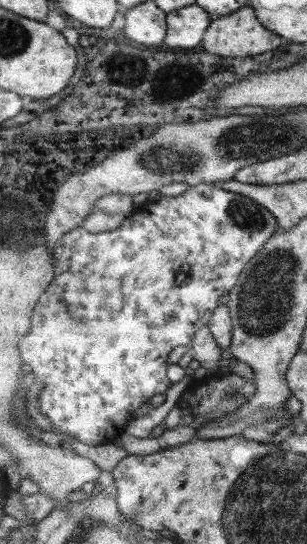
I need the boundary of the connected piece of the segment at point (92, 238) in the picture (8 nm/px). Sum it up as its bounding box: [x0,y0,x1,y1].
[22,183,280,446]

